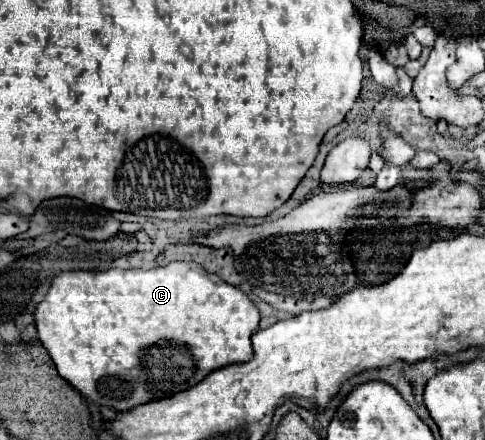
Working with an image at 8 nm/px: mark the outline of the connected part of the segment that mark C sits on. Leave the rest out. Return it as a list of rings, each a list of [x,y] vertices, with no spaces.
[[[172,261],[164,267],[152,267],[152,269],[134,267],[134,269],[108,269],[108,271],[60,271],[52,279],[48,293],[44,295],[44,299],[38,303],[38,307],[34,311],[34,323],[36,323],[38,339],[46,347],[48,355],[52,357],[58,373],[70,385],[74,385],[86,399],[90,399],[98,405],[104,405],[104,407],[112,407],[116,411],[128,411],[132,407],[146,405],[150,401],[158,401],[158,399],[170,397],[174,393],[186,391],[186,389],[194,387],[198,381],[202,381],[208,373],[212,373],[220,367],[226,367],[226,365],[232,365],[232,363],[244,363],[244,361],[252,359],[250,337],[258,329],[258,321],[260,321],[258,307],[248,299],[248,295],[240,287],[234,287],[234,285],[222,281],[220,277],[216,281],[196,261]]]

